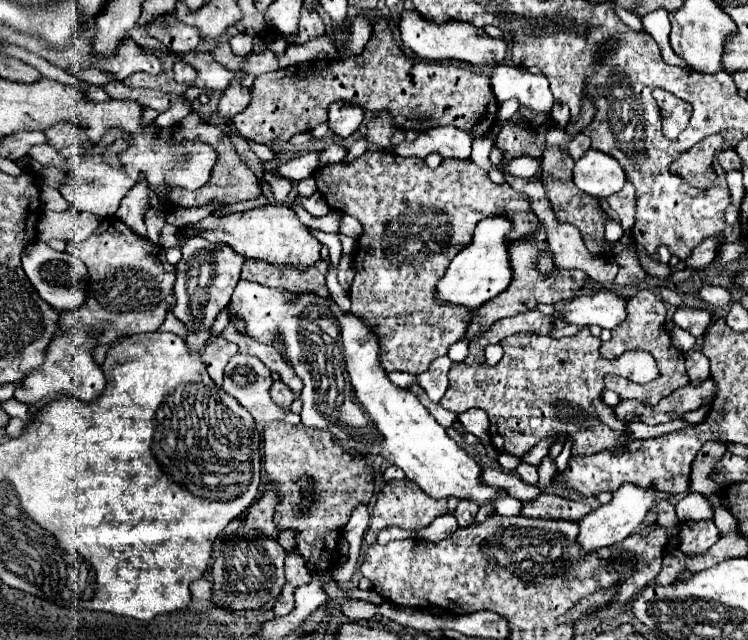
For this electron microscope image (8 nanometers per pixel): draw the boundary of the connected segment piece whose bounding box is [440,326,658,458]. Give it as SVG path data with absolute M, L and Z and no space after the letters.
M588 326L560 340L520 332L504 338L500 344L504 356L496 366L452 364L448 374L450 386L440 402L454 414L462 414L468 408L486 410L490 418L490 438L494 438L498 452L522 458L540 440L558 440L560 436L574 440L572 456L628 448L628 444L634 442L626 422L602 400L604 376L618 374L630 380L654 380L658 378L658 366L650 354L634 350L622 354L618 360L606 360L600 356L598 338L590 334Z

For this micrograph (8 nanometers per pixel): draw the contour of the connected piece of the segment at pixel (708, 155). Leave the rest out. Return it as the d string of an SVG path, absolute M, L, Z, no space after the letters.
M712 134L706 136L704 140L700 140L700 144L692 146L690 150L682 152L672 164L670 164L670 172L680 174L684 178L694 178L694 176L702 176L710 170L712 160L716 150L720 150L724 146L726 138L722 134Z

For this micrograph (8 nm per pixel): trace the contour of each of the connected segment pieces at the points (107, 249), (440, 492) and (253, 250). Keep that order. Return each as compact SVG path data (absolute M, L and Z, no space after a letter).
M116 216L102 218L96 232L92 232L92 236L84 242L68 244L68 252L88 266L90 280L92 280L92 286L96 290L90 290L90 296L88 296L88 300L84 302L84 306L80 310L66 312L62 316L62 330L76 328L76 326L80 326L84 330L88 330L88 328L92 330L92 326L106 324L106 320L108 320L108 328L106 328L108 332L104 332L104 336L100 338L100 344L108 344L108 342L116 340L118 336L132 336L132 334L140 334L140 332L156 332L158 326L164 322L166 312L174 308L176 300L174 300L172 286L174 286L174 278L176 278L176 268L166 262L164 248L160 244L150 242L144 236L134 234Z
M240 280L234 288L234 294L228 302L228 310L230 310L230 316L236 316L236 320L244 320L244 334L256 342L264 342L264 344L282 344L284 346L284 354L286 354L286 360L288 364L294 368L296 376L302 380L302 392L298 394L298 398L302 400L302 412L300 412L300 418L302 418L302 424L304 426L310 426L310 428L320 428L320 430L328 430L332 432L334 440L348 452L354 452L354 454L362 454L362 456L380 456L384 458L386 462L402 468L406 472L406 476L416 482L424 492L428 492L432 498L448 498L448 496L456 496L456 498L470 498L474 500L476 504L482 504L486 500L492 500L494 502L494 512L496 514L502 514L502 516L516 516L520 514L520 508L522 508L522 502L516 500L516 498L510 498L510 496L496 496L496 488L488 488L484 484L480 484L478 476L480 476L480 466L446 434L446 430L434 420L434 416L422 406L422 402L418 400L418 396L406 388L400 388L396 384L390 382L388 378L388 372L384 370L382 362L380 362L380 338L376 336L376 332L372 332L370 326L364 324L364 320L352 312L342 312L330 298L326 298L326 308L320 308L320 298L312 292L300 292L300 296L296 296L294 292L284 292L280 288L268 288L268 286L262 286L262 284L256 284L256 282L248 282L248 280Z
M268 204L262 208L230 214L224 218L208 216L192 226L180 228L180 232L186 236L202 236L214 244L218 242L228 244L246 258L260 258L266 262L292 264L292 266L310 266L318 262L322 248L322 244L312 236L310 228L298 220L294 208L286 204Z

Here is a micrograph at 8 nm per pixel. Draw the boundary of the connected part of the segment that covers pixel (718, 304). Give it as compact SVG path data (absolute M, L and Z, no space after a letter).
M704 286L700 290L700 296L712 306L712 308L726 308L732 302L732 292L726 286Z

